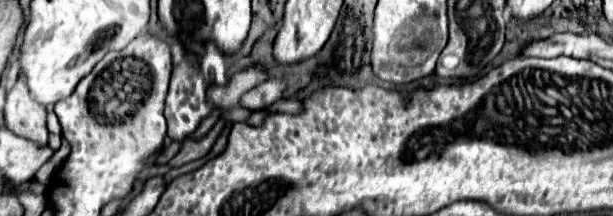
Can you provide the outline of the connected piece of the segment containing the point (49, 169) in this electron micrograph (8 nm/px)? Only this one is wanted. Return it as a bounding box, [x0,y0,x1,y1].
[35,136,70,185]

